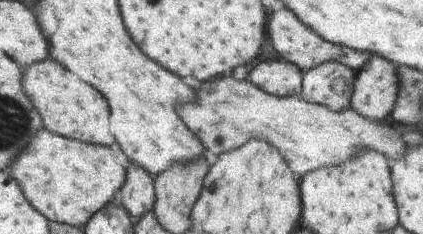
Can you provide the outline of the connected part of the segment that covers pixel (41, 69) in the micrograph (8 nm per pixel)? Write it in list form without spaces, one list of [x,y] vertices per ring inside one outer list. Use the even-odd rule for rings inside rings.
[[[46,57],[44,61],[38,61],[28,65],[24,70],[24,88],[28,94],[30,101],[36,106],[38,113],[41,114],[42,121],[45,128],[52,133],[60,136],[66,136],[88,144],[96,144],[101,146],[110,147],[114,141],[115,135],[110,135],[108,131],[108,109],[109,105],[106,103],[107,98],[94,87],[90,87],[88,83],[84,83],[82,79],[78,79],[75,73],[70,73],[61,63],[54,61],[53,57]],[[66,107],[90,107],[92,123],[78,123],[70,117],[68,121],[68,111]]]

